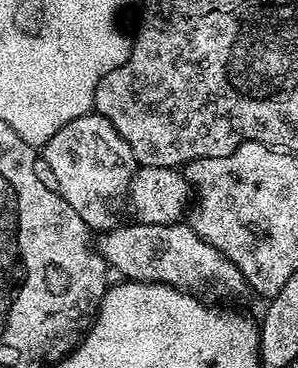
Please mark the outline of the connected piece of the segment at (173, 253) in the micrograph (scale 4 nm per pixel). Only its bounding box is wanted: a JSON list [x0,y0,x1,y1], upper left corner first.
[98,221,246,294]

